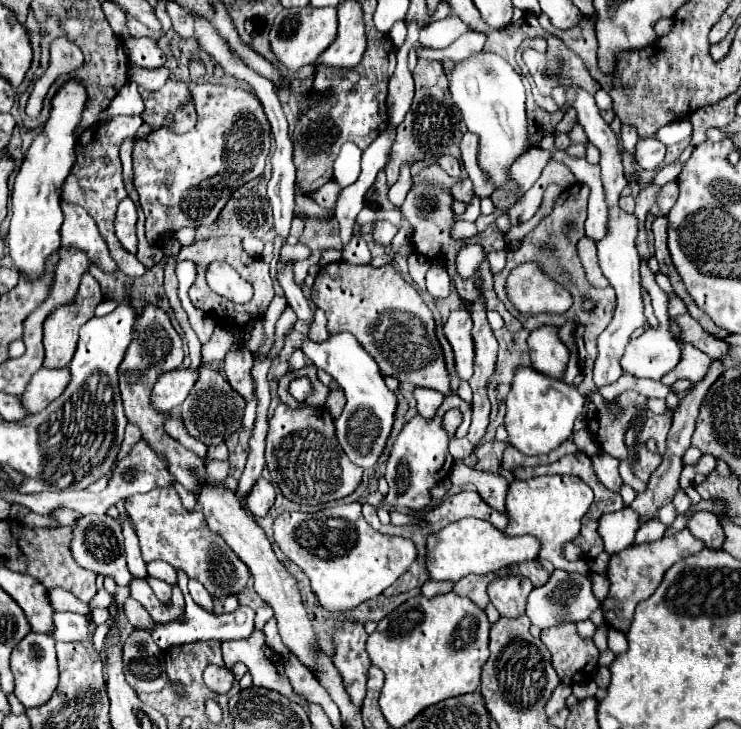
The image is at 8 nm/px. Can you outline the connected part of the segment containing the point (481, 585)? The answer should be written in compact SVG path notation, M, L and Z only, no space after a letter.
M468 575L468 577L460 579L460 581L454 585L454 593L464 595L464 597L470 597L476 605L486 607L486 605L488 605L486 587L488 587L488 583L490 583L492 579L494 579L494 575Z

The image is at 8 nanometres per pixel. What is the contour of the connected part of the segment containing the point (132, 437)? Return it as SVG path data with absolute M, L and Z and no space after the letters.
M126 425L126 431L124 431L124 441L122 441L122 447L120 447L120 453L118 453L118 459L114 463L114 467L130 453L130 449L140 441L140 433L134 425Z

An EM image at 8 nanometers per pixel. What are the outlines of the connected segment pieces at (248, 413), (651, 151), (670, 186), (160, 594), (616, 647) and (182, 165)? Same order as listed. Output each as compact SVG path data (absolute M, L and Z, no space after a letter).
M254 395L253 399L246 404L244 417L242 420L243 430L250 430L254 426L256 418L257 398Z
M640 137L636 143L636 151L634 151L634 159L642 169L658 169L660 163L664 161L664 153L666 153L666 145L662 141L658 141L656 137Z
M676 181L666 183L666 187L660 191L658 197L664 197L664 213L668 213L668 209L670 209L670 207L676 203L676 199L678 199L678 185L676 185Z
M148 577L149 585L152 587L156 597L164 604L169 604L172 595L172 586L165 581Z
M610 629L608 631L608 649L614 651L616 655L620 655L622 651L628 651L628 643L626 643L626 635L622 631Z
M202 83L190 89L190 99L198 115L198 123L192 131L184 135L174 135L170 131L156 129L146 139L136 139L134 143L134 187L140 195L140 207L146 215L146 237L152 243L160 239L160 235L176 231L180 227L212 225L228 199L244 183L264 173L264 163L270 151L270 123L256 93Z

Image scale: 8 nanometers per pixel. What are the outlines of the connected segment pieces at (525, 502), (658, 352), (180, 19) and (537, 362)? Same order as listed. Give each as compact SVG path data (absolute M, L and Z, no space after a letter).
M550 475L550 477L534 477L534 479L514 479L508 489L508 499L506 499L506 511L512 515L512 523L504 529L508 535L536 535L542 543L540 557L548 559L556 569L566 569L566 571L580 571L588 573L592 579L593 591L601 607L608 595L609 581L605 574L590 573L586 562L568 561L564 557L564 545L574 541L580 535L582 527L582 517L586 515L588 507L592 505L592 491L586 491L586 483L576 477L576 475Z
M640 257L640 275L642 275L642 287L648 289L650 293L650 299L652 299L652 307L654 307L654 313L656 317L660 319L660 327L658 329L652 329L648 327L638 339L630 341L622 359L620 359L620 365L622 365L622 371L624 373L630 373L634 377L648 377L648 379L660 379L664 373L672 371L678 361L680 361L680 341L676 341L676 337L672 335L670 327L668 327L668 295L656 285L654 281L654 273L650 271L648 267L648 259L646 257Z
M168 1L166 3L166 11L168 11L168 15L170 15L170 19L172 19L172 29L180 35L180 37L192 37L194 35L194 19L192 19L192 15L188 15L178 3L174 3L174 1Z
M542 325L534 329L528 337L528 347L530 347L532 365L536 367L536 371L562 379L570 351L562 343L558 329L560 327L556 325Z

